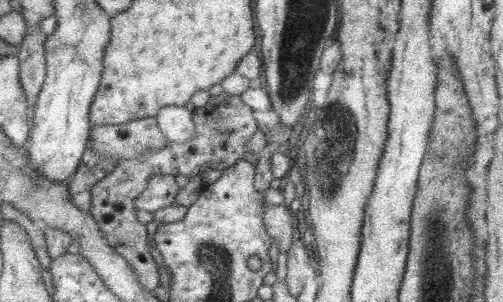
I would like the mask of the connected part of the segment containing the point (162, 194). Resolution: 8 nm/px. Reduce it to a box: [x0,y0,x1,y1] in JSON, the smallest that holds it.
[134,174,178,213]

